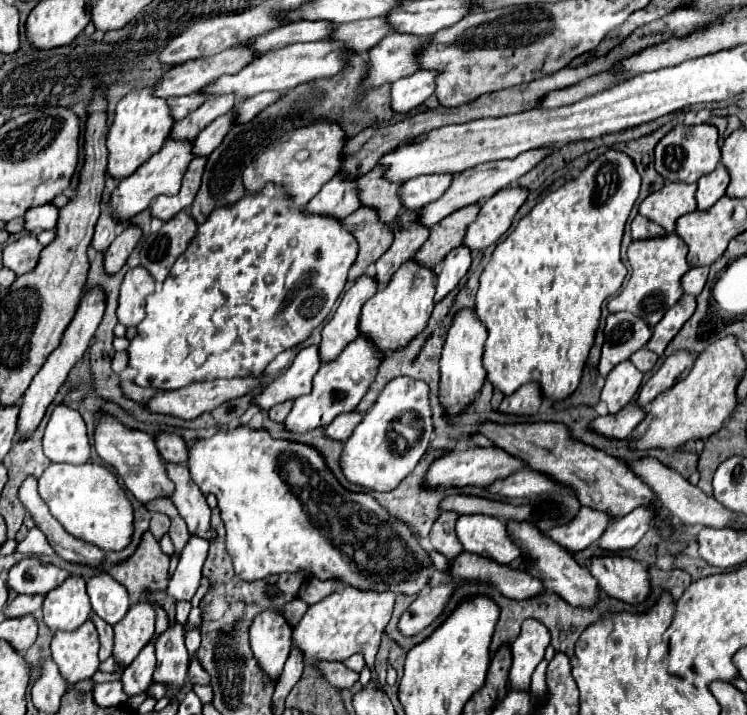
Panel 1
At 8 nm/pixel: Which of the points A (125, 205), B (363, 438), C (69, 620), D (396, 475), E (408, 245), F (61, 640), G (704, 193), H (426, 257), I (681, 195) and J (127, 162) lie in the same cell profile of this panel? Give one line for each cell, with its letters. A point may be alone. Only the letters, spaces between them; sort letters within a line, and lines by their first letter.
A
B D
C
E
F
G
H
I
J

